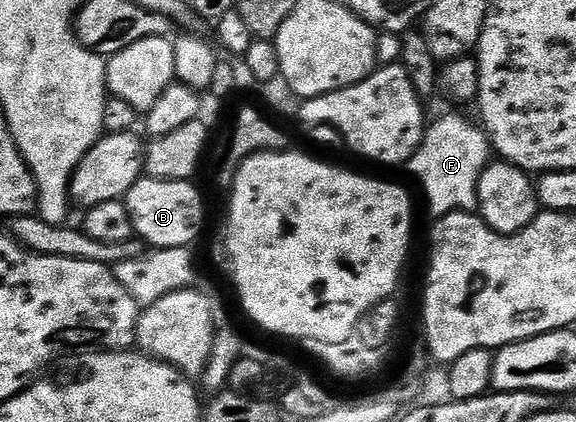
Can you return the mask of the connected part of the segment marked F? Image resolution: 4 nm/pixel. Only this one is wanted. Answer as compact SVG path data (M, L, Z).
M446 115L429 124L422 144L412 156L408 170L422 182L426 203L434 217L450 215L453 211L478 210L478 182L480 173L492 161L492 148L485 130L477 122L462 115Z

